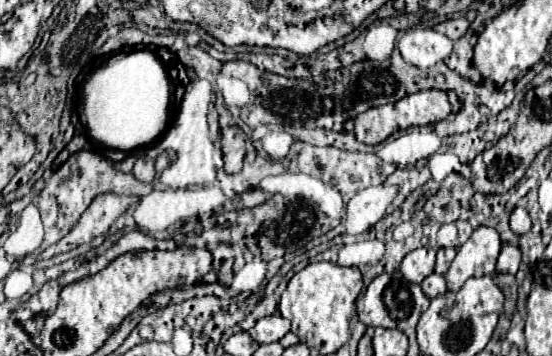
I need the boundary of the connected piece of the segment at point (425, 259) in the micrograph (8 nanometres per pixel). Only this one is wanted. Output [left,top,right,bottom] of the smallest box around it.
[401,246,437,284]

